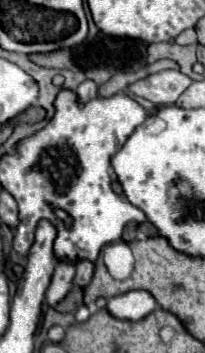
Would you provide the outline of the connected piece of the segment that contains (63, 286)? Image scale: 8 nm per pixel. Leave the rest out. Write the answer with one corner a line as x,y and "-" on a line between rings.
60,261
54,269
54,275
52,275
52,281
46,289
46,303
48,305
56,305
60,299
66,297
66,293
70,291
70,283
74,279
74,263
68,263
68,261

